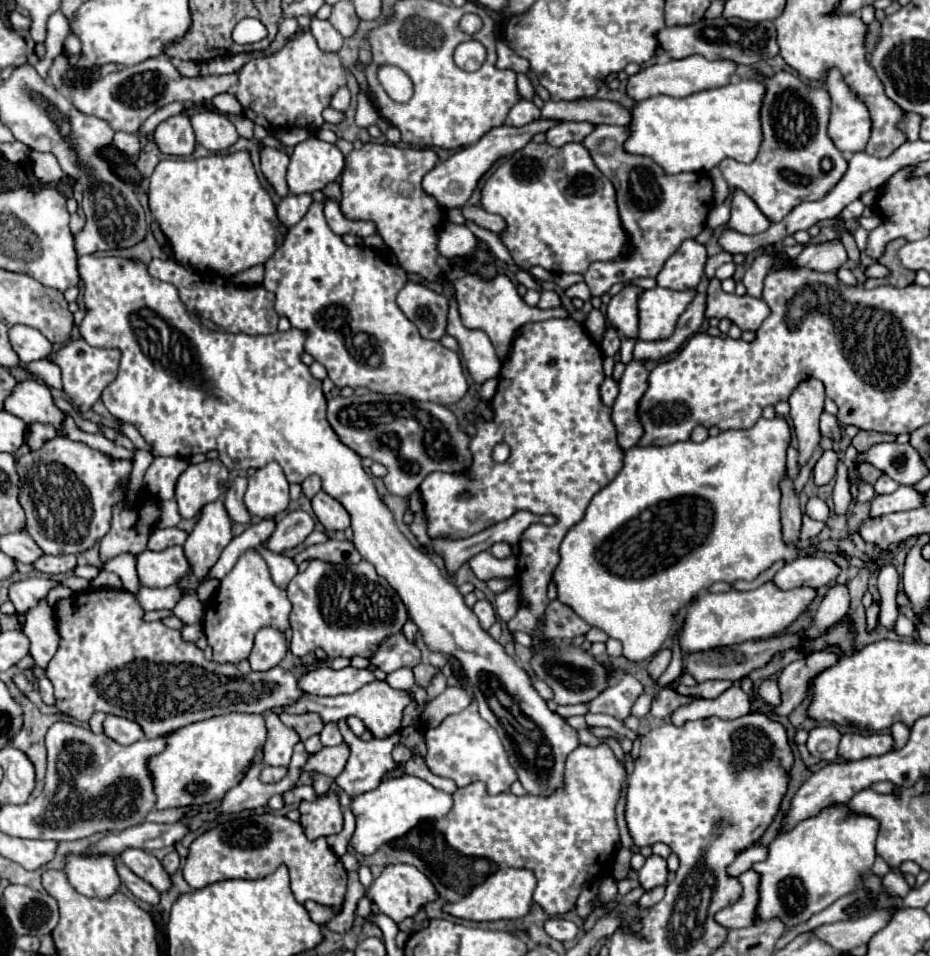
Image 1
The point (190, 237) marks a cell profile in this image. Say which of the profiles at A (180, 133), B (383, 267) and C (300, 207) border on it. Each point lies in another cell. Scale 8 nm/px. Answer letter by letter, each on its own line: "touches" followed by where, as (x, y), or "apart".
A: touches (176, 156)
B: touches (277, 246)
C: touches (277, 218)

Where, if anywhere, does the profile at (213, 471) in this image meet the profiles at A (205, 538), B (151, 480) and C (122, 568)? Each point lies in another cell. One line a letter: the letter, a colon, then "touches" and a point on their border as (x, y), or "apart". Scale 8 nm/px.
A: touches (207, 503)
B: touches (177, 479)
C: apart

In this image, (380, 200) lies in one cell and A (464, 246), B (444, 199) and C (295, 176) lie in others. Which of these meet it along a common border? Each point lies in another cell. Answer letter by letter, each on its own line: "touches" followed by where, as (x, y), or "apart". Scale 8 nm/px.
A: touches (437, 242)
B: touches (430, 195)
C: touches (342, 169)

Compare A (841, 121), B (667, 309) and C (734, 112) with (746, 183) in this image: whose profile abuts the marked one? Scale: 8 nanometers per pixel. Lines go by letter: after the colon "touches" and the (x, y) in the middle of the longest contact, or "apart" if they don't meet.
A: touches (828, 123)
B: apart
C: touches (760, 128)

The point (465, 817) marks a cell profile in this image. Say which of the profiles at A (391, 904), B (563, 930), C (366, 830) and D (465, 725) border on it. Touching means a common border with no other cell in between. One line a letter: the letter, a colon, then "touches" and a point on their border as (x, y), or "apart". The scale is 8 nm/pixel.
A: apart
B: touches (557, 916)
C: touches (452, 803)
D: touches (486, 787)

